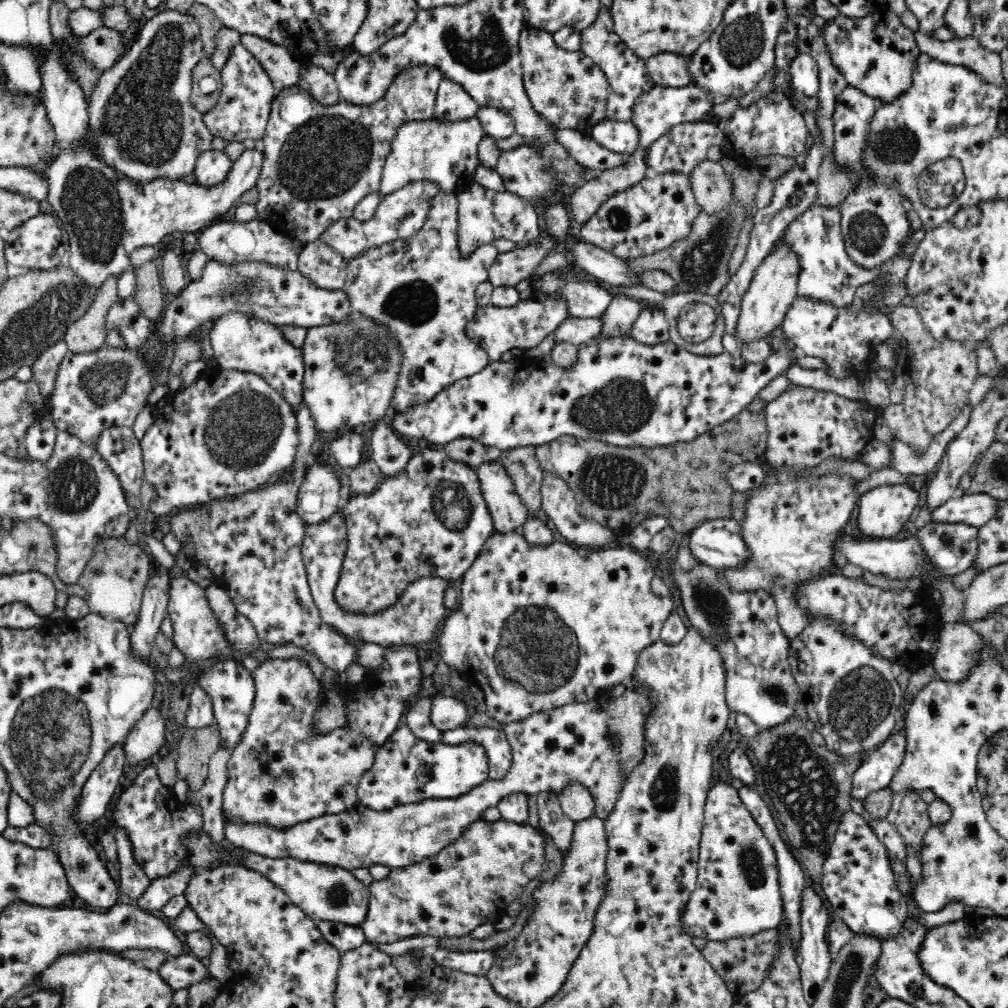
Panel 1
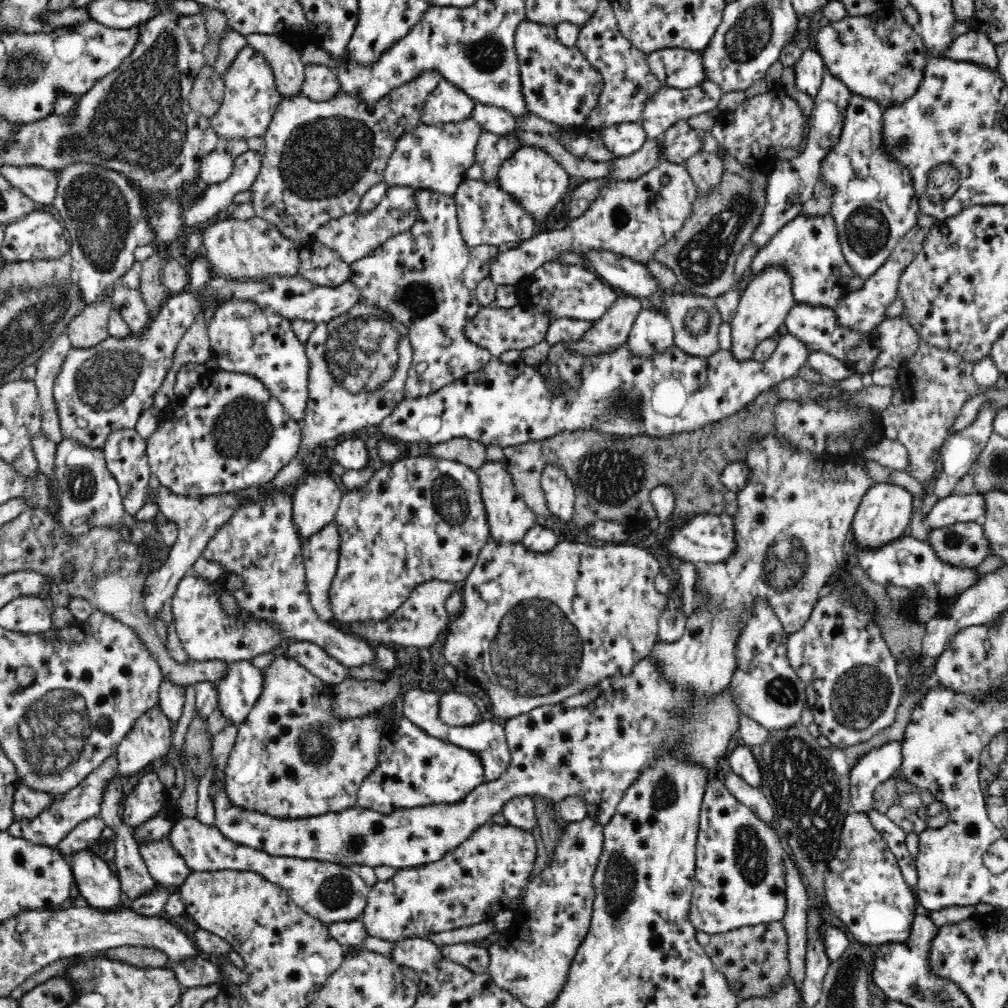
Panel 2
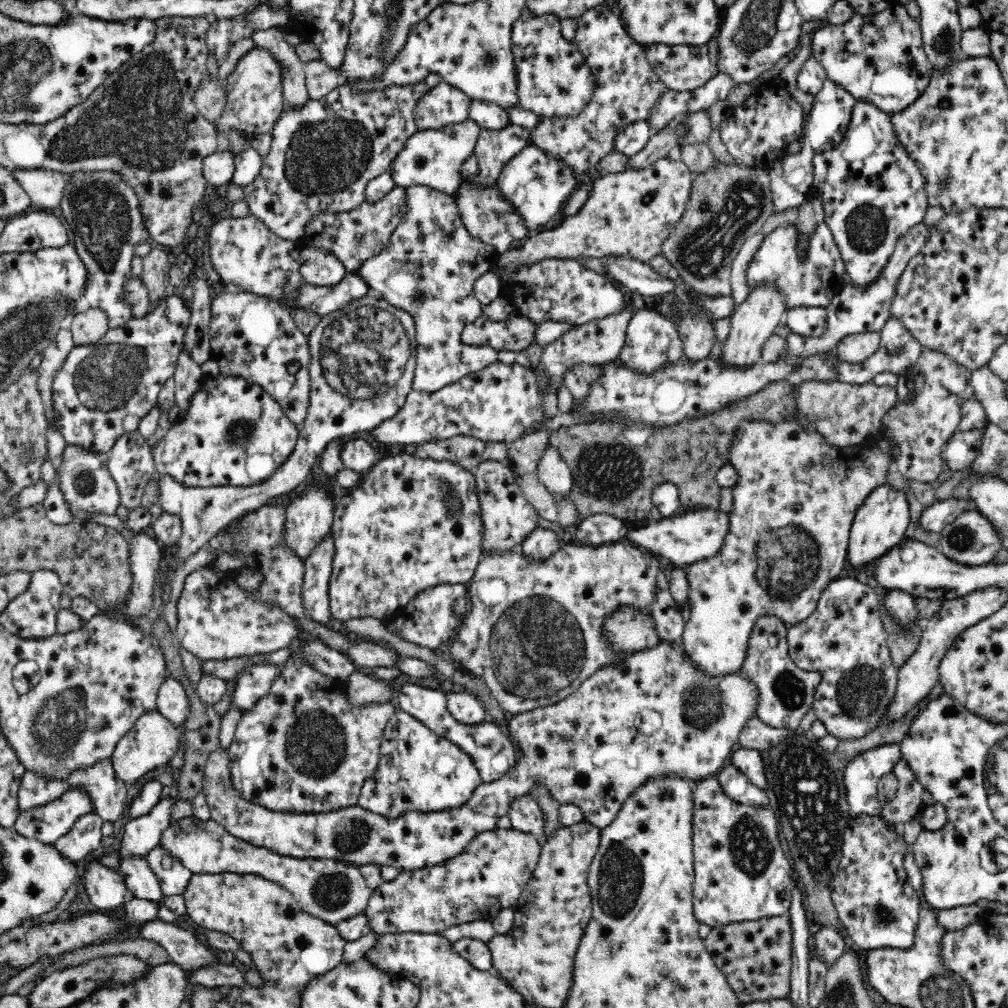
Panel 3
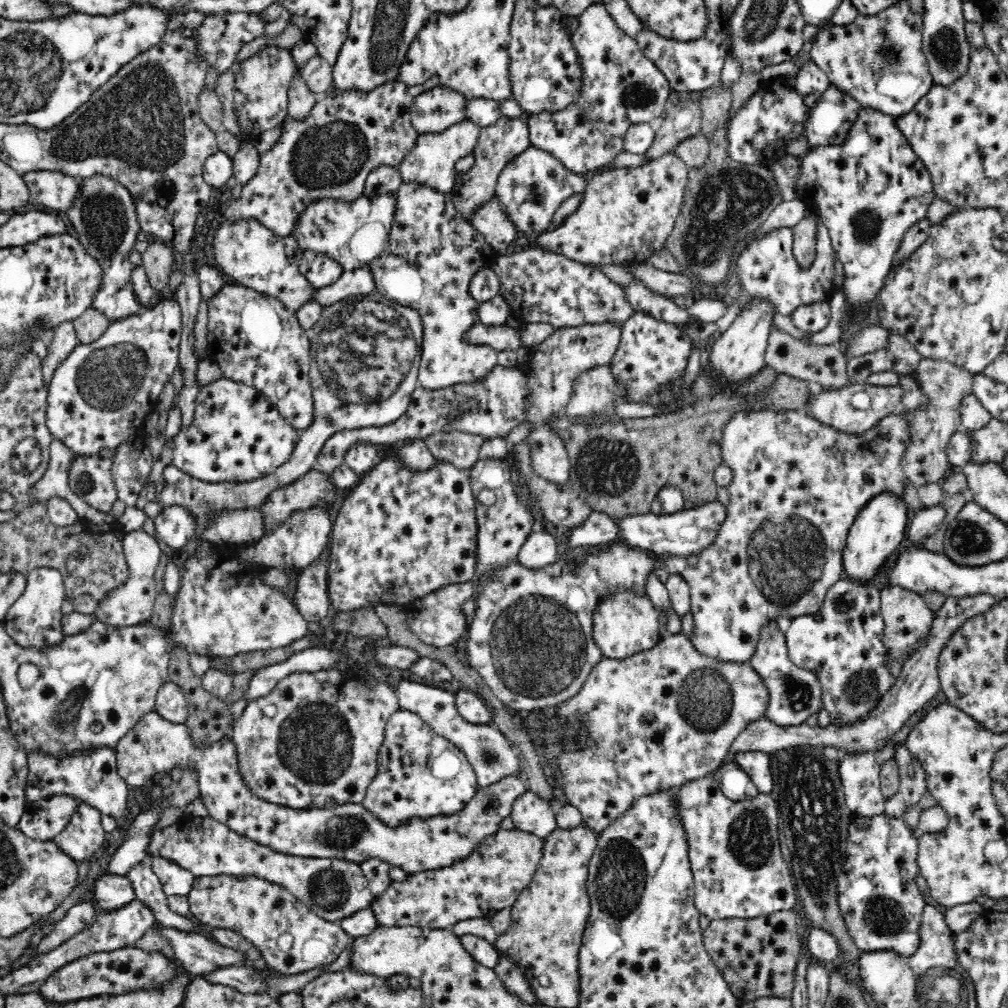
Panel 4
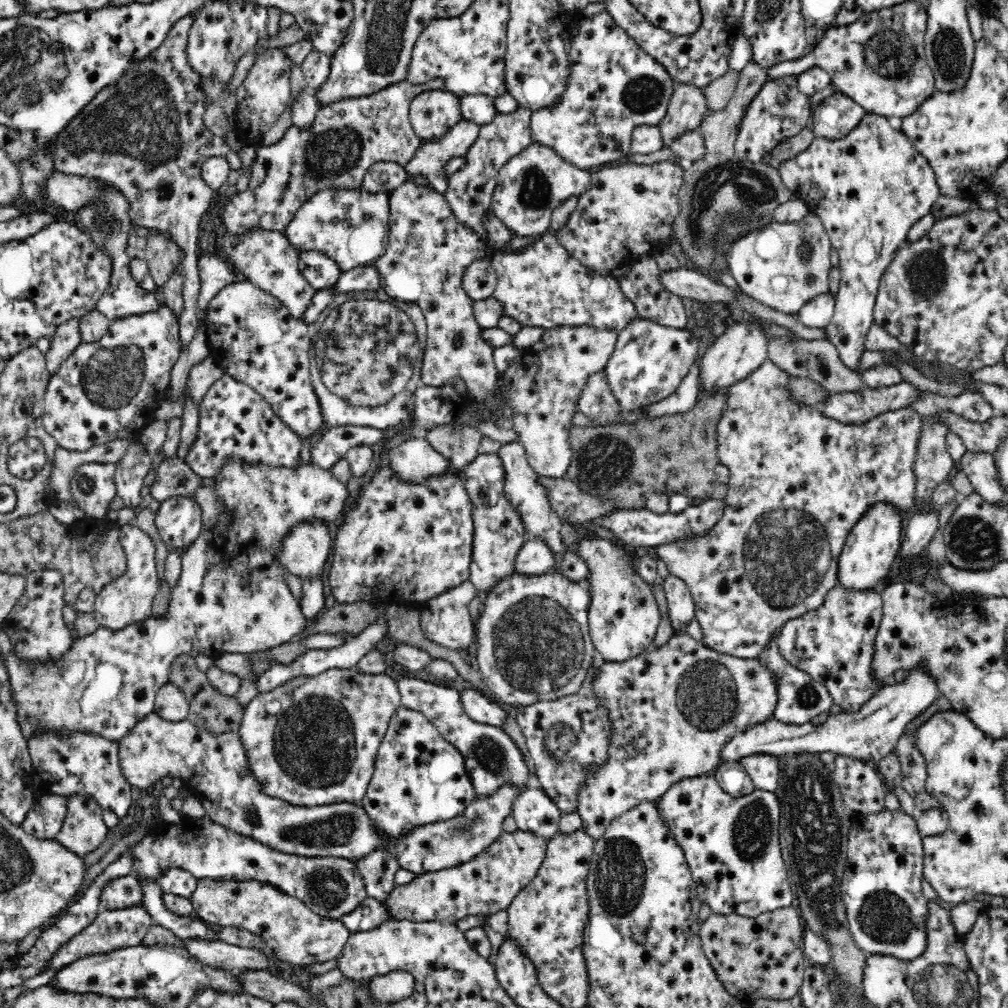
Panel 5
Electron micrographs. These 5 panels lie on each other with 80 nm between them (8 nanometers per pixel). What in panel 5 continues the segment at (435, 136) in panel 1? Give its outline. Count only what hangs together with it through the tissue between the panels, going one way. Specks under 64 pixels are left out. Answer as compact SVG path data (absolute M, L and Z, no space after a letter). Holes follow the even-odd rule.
M462 119L457 122L440 142L423 142L414 158L404 165L408 176L426 175L433 190L441 193L447 188L447 180L441 166L452 157L464 157L470 145L476 140L480 125Z

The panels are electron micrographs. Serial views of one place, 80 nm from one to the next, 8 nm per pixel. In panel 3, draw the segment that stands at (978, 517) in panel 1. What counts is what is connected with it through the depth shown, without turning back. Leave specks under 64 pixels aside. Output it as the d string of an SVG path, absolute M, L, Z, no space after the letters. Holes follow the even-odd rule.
M948 498L926 504L926 509L920 514L916 530L922 532L941 532L943 528L953 521L966 509L974 509L975 504L971 499Z

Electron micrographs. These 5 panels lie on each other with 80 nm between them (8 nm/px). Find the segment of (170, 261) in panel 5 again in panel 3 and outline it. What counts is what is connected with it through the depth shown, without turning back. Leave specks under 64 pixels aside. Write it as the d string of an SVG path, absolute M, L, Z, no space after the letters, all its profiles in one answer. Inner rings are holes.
M152 248L143 257L143 269L140 276L148 288L152 307L167 296L168 268L171 268L171 264L168 264L168 250Z

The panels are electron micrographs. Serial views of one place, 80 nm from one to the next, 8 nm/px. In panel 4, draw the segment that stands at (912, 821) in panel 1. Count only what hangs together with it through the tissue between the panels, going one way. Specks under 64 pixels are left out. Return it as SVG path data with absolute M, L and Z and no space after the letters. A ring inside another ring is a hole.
M906 740L896 742L894 747L894 758L901 774L901 786L896 795L887 798L884 814L893 818L902 818L906 808L917 807L920 798L927 791L927 779L922 761L912 755Z

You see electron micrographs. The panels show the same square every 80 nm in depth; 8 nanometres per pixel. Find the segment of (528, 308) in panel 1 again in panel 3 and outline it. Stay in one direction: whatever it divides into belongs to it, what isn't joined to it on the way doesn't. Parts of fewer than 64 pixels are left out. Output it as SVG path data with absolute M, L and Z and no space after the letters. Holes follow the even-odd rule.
M514 311L511 318L504 322L490 322L481 316L464 328L461 341L465 345L489 346L494 348L494 351L524 351L532 344L536 326L538 325L518 316Z

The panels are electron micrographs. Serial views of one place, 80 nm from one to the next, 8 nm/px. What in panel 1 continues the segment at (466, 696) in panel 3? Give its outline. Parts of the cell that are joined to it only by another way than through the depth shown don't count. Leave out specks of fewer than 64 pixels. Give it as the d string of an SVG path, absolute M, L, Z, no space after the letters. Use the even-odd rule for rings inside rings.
M455 695L436 696L432 704L432 723L436 727L445 730L452 730L464 726L470 718L468 704Z

